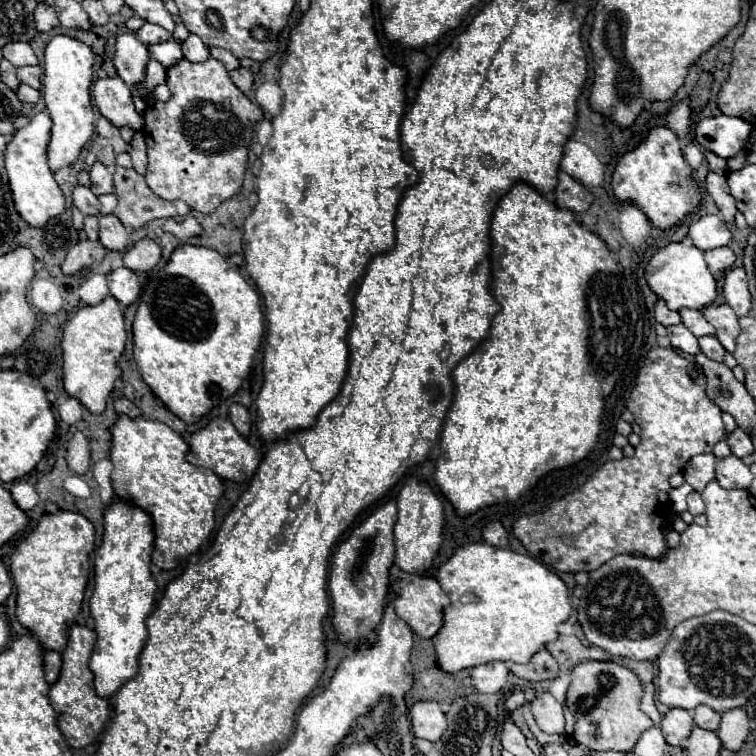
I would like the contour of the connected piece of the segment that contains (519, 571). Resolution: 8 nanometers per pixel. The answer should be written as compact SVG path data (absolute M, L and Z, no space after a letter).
M486 542L456 548L438 568L438 582L452 604L444 608L444 622L432 640L440 670L450 674L492 660L528 664L546 642L556 640L558 624L572 612L568 588L554 572L532 556Z

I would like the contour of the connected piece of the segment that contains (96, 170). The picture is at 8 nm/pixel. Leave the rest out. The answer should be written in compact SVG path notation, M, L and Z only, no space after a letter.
M96 162L96 164L90 168L90 190L92 190L92 194L96 194L96 196L114 192L112 172L110 172L104 164L100 164L100 162Z

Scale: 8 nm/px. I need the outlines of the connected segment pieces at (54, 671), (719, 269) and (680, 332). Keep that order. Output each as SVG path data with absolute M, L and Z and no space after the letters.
M46 650L44 652L44 672L46 672L46 682L54 684L60 676L62 668L62 654L56 650Z
M724 246L724 248L714 248L704 252L704 260L708 264L708 270L712 270L714 276L720 276L728 268L732 268L732 264L736 262L736 256L728 246Z
M674 324L674 326L668 326L666 330L668 330L668 338L670 338L672 346L676 346L676 348L688 352L688 354L700 352L696 336L684 324Z

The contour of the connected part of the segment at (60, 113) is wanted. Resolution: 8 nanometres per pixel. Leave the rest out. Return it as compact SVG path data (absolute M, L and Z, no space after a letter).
M58 34L46 46L42 96L46 102L48 116L52 118L52 132L48 142L48 166L52 172L70 166L94 134L94 110L90 102L92 64L94 64L92 50L74 38Z

